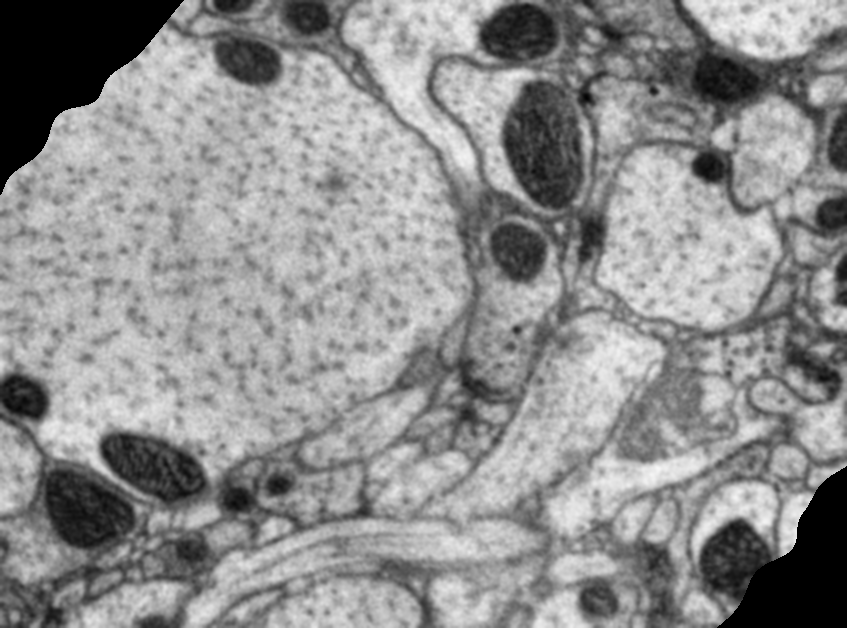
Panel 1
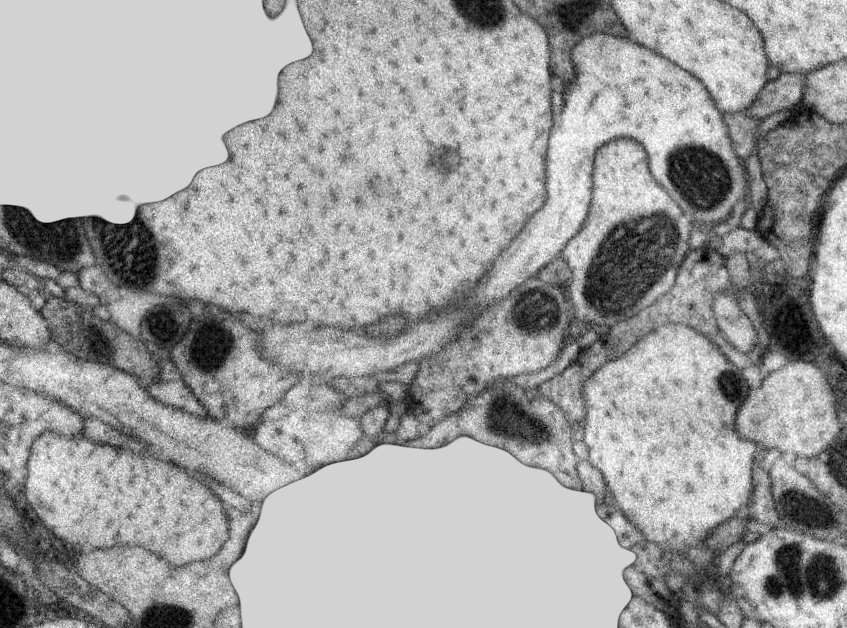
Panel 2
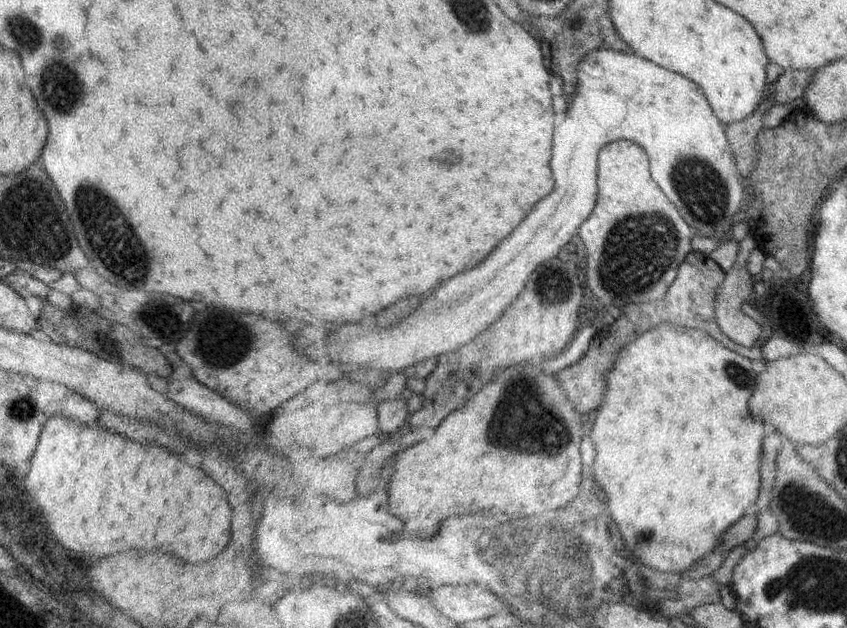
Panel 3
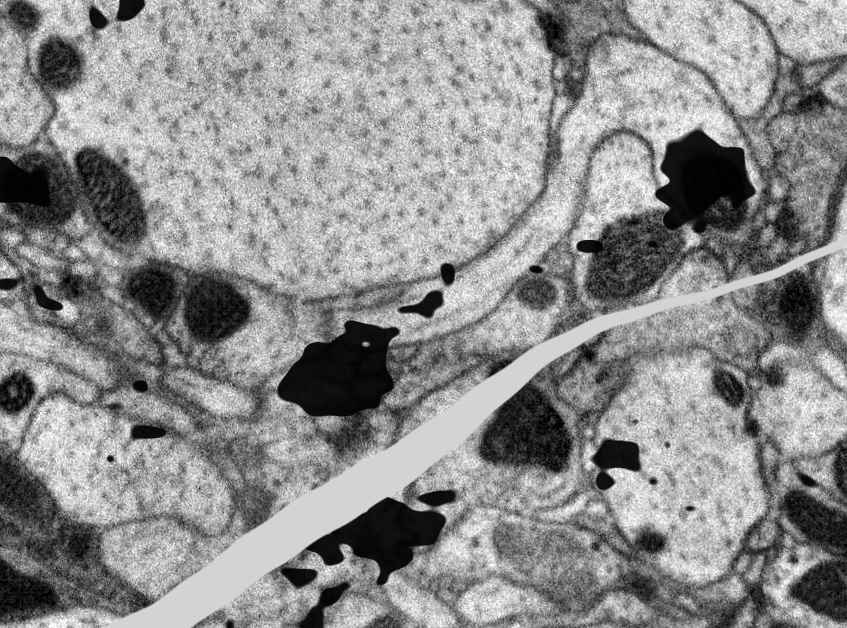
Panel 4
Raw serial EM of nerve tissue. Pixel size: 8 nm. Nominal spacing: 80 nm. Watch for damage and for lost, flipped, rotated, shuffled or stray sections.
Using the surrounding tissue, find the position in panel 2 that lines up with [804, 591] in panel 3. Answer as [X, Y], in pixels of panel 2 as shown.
[813, 583]

